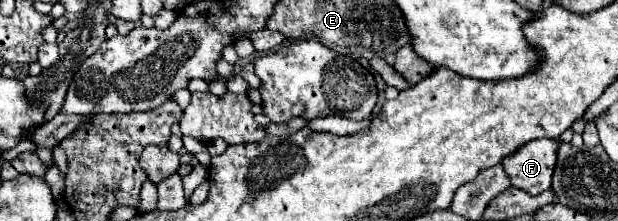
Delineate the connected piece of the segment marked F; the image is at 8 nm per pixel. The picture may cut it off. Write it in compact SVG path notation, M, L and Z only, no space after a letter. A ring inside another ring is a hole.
M540 138L524 144L516 154L502 160L512 186L536 196L552 186L558 140Z

